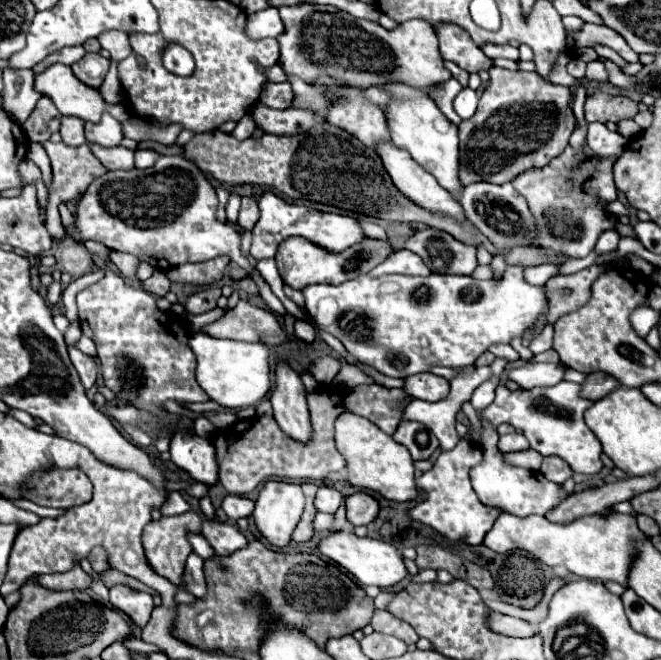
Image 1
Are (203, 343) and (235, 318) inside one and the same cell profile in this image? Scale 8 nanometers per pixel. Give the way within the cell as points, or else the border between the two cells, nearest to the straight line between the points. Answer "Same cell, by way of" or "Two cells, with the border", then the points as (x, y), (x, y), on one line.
Two cells, with the border (201, 330), (209, 332), (215, 338), (237, 339), (249, 342), (261, 341), (262, 343), (274, 346)

